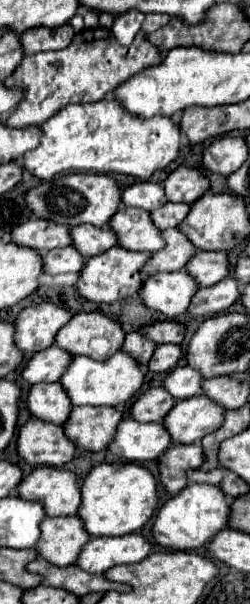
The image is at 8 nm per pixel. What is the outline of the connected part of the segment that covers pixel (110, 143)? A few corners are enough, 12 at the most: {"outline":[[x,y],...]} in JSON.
{"outline":[[66,105],[22,167],[146,181],[180,153],[172,117]]}

